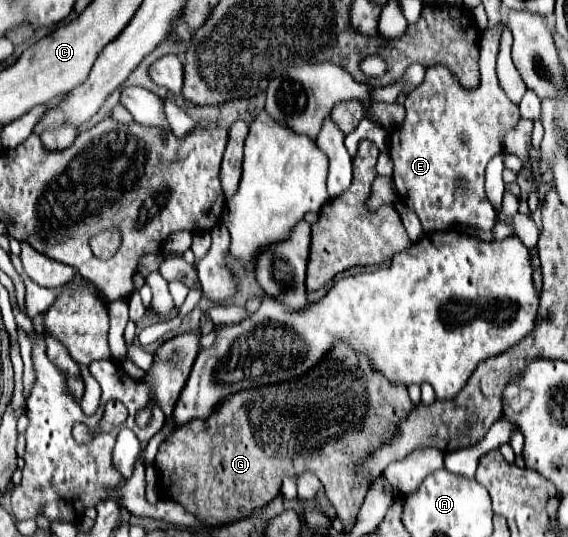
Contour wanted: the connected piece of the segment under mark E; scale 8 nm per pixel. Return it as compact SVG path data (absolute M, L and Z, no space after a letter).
M501 25L493 31L483 31L481 83L477 89L463 89L451 69L433 65L427 69L425 81L415 93L409 93L409 101L405 103L407 117L397 129L399 141L389 151L395 163L393 181L399 197L417 213L425 231L451 229L453 223L491 231L495 225L497 213L485 193L485 167L503 149L505 131L519 121L519 107L495 83L499 33Z

